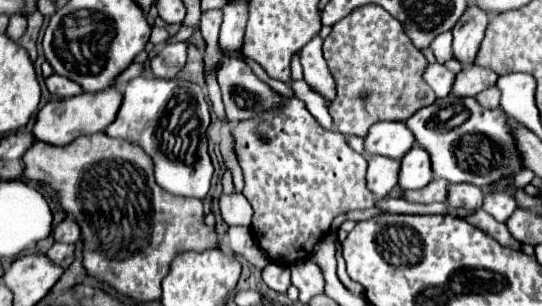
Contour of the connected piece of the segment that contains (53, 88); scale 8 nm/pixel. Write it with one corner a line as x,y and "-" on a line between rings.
59,74
49,76
49,78
45,80
45,84
47,84
47,90
49,90
53,96
57,96
57,98
69,98
69,96
77,96
77,94
83,92
81,86
77,86
73,80
69,80
69,78
65,78
65,76
59,76

